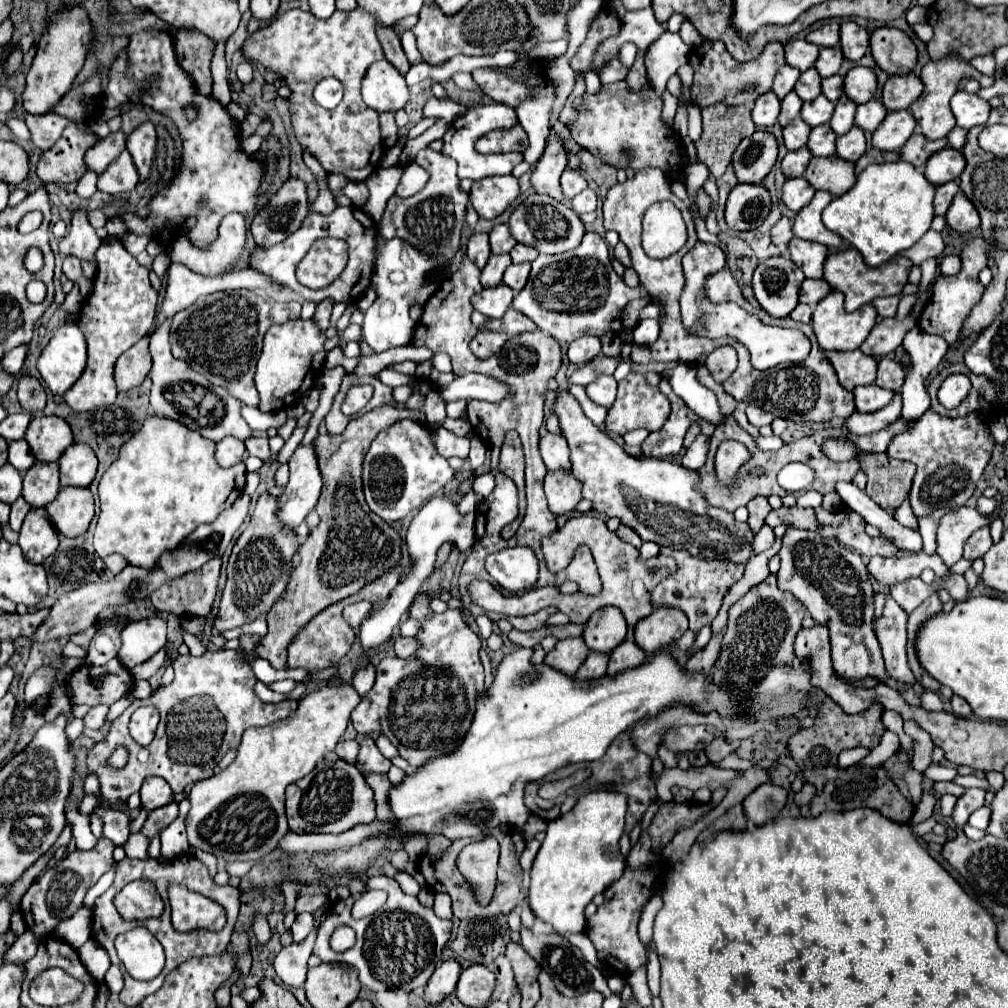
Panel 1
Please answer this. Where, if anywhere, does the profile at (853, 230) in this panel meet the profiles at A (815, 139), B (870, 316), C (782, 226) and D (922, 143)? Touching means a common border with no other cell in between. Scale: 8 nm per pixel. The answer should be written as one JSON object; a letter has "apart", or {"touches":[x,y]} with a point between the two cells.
{"A":"apart","B":"apart","C":"apart","D":{"touches":[912,164]}}

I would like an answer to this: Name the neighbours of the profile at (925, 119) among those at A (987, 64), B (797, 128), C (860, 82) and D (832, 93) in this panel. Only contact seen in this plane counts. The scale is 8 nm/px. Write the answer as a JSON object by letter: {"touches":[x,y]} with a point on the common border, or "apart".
{"A":{"touches":[979,70]},"B":"apart","C":"apart","D":"apart"}

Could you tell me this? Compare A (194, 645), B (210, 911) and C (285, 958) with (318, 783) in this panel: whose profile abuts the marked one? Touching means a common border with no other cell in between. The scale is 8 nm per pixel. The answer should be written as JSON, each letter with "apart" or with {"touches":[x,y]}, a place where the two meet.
{"A":"apart","B":"apart","C":"apart"}

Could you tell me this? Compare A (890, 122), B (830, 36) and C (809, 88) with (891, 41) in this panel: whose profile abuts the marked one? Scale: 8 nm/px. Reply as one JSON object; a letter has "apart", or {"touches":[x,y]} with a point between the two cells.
{"A":"apart","B":"apart","C":"apart"}

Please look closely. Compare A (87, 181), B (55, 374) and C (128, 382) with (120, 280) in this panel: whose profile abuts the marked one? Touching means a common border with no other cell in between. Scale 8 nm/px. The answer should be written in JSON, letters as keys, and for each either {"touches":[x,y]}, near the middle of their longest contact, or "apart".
{"A":"apart","B":{"touches":[86,358]},"C":{"touches":[119,356]}}

